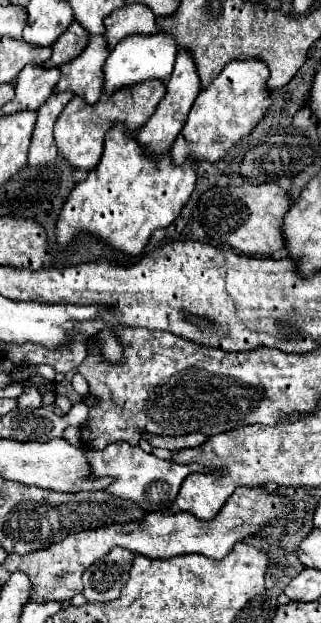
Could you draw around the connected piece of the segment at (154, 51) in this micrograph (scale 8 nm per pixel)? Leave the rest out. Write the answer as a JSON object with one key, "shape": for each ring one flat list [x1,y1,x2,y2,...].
{"shape":[[135,33,135,35,125,37,125,41,121,41,121,45,115,45,111,55,107,57,103,93,111,95,121,87,141,83,147,79,167,81,173,71,177,51,179,51,177,41,173,39,173,35,167,35,167,33,157,33,157,35,137,35]]}

